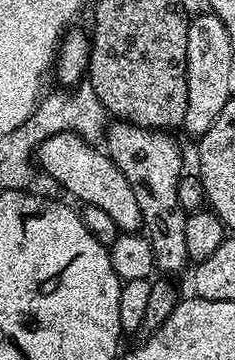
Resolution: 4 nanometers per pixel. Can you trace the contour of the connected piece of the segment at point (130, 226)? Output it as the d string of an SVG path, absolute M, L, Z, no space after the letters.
M72 132L59 133L41 142L37 149L37 164L43 167L47 176L52 176L65 191L77 199L83 200L84 205L92 204L100 210L105 210L109 218L113 218L120 233L138 233L143 227L143 215L141 206L137 206L137 198L133 194L133 186L121 174L121 170L111 161L106 151L99 152L94 143L84 140Z

